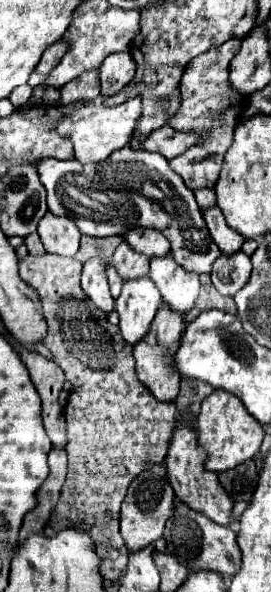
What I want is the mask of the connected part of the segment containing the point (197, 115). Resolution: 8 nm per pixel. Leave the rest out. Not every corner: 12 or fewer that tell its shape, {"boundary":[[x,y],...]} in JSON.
{"boundary":[[241,40],[195,56],[169,126],[197,134],[169,166],[215,186],[247,96],[229,84]]}

